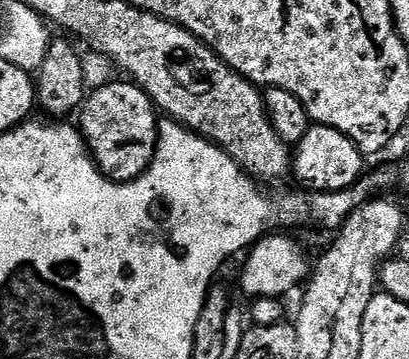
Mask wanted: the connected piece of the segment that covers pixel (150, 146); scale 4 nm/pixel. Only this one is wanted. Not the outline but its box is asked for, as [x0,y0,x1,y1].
[81,81,159,183]

